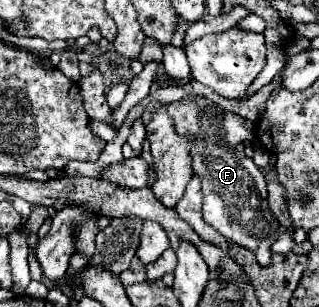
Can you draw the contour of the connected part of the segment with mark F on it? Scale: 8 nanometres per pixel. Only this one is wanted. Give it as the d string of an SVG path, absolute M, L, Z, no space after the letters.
M184 97L182 101L170 103L168 113L174 119L174 125L178 127L176 131L180 135L190 137L190 143L192 143L192 169L194 169L194 173L198 177L202 177L202 193L204 193L202 213L204 213L204 221L210 227L214 227L220 235L224 235L226 239L254 251L260 265L268 265L270 255L272 255L270 245L278 237L278 221L274 221L274 217L272 217L272 213L268 209L264 175L260 173L260 169L256 167L256 163L250 157L246 157L244 153L240 153L236 149L238 143L242 143L246 139L254 139L254 123L248 121L248 119L242 119L240 115L220 111L210 99L204 99L204 97Z

